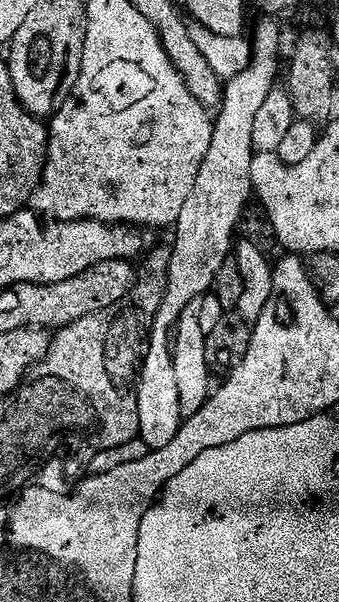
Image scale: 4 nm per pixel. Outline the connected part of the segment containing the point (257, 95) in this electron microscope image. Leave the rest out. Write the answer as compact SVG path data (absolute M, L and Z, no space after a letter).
M263 18L259 29L253 35L253 59L248 68L237 78L226 81L223 90L223 103L217 109L217 119L211 130L209 154L205 154L205 162L201 162L201 170L197 170L197 182L193 182L193 190L189 199L181 209L181 218L173 225L175 244L170 245L171 261L169 262L169 286L165 290L165 298L161 302L161 310L153 322L151 343L147 345L147 357L143 360L143 369L139 372L137 385L137 415L139 415L138 437L145 442L149 449L164 448L177 438L180 428L183 427L184 417L181 414L181 393L177 390L177 373L173 371L175 353L173 351L173 337L176 335L179 322L184 312L190 308L195 300L202 300L215 287L217 270L232 255L233 245L237 240L237 229L241 214L247 205L252 203L253 191L250 180L250 166L256 155L253 144L253 126L257 113L264 105L271 91L277 88L275 79L279 76L279 28L274 24L274 19Z

